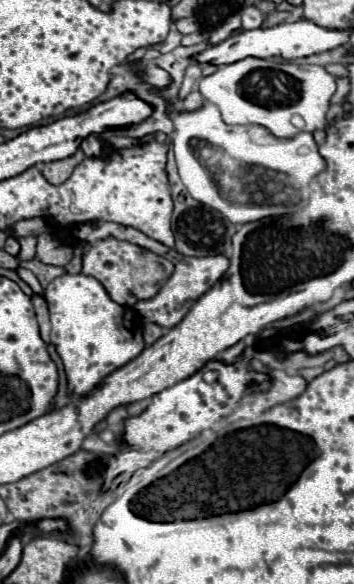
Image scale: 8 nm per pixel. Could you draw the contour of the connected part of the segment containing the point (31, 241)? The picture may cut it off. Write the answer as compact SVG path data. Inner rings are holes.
M27 236L27 238L21 238L19 244L21 244L21 254L19 254L17 258L19 258L19 260L31 260L31 258L35 256L37 238L35 238L35 236Z

